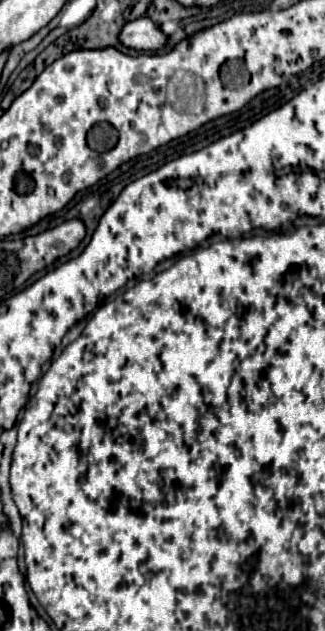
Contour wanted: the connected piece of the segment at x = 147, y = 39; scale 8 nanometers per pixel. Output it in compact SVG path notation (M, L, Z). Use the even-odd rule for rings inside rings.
M143 17L125 23L123 29L119 31L119 41L121 45L135 51L151 51L151 49L161 49L167 37L159 31L159 27L151 19Z

